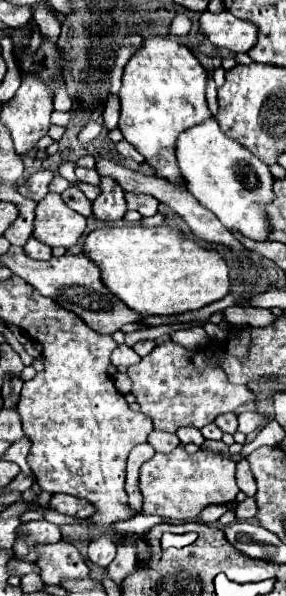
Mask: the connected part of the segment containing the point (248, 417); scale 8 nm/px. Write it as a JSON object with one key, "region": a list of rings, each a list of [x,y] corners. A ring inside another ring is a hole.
{"region":[[[244,411],[244,413],[238,415],[238,431],[250,435],[250,433],[258,431],[262,421],[266,421],[264,415],[258,415],[258,413],[252,413],[252,411]]]}

